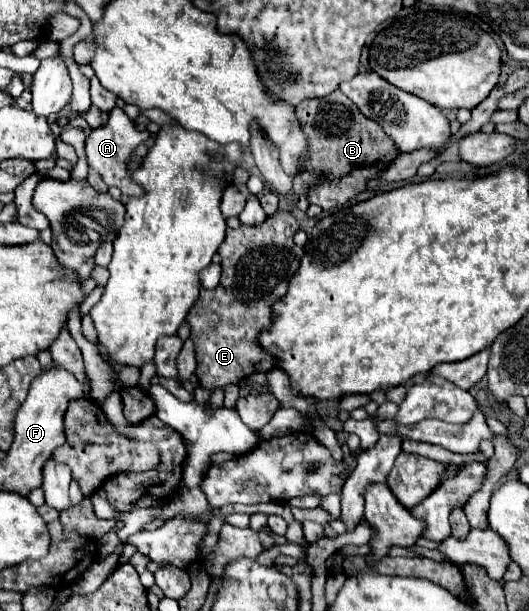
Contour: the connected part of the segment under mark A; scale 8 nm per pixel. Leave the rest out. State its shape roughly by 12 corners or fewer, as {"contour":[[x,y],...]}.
{"contour":[[121,110],[91,130],[85,156],[107,186],[139,196],[127,162],[149,138]]}

